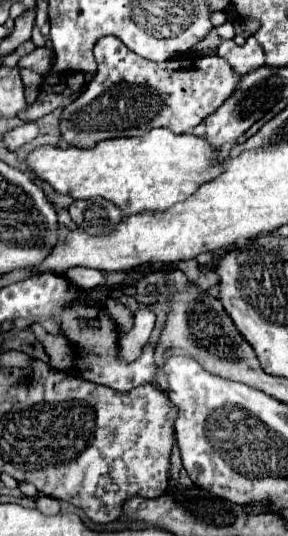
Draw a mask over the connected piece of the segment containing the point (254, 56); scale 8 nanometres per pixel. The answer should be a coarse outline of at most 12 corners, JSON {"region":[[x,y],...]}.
{"region":[[253,36],[245,46],[227,40],[217,48],[237,74],[265,62]]}

